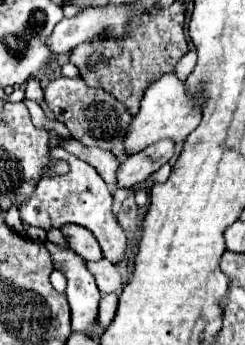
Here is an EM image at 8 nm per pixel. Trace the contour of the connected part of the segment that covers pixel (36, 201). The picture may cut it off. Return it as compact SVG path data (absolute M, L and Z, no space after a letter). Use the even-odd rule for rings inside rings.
M60 146L52 148L52 162L64 160L68 162L70 170L66 174L52 174L52 170L48 170L48 174L44 174L44 178L36 184L36 190L32 196L28 196L28 202L20 204L20 218L30 224L30 226L38 226L38 228L62 228L64 224L80 224L84 228L88 228L100 248L102 248L102 256L110 262L120 262L126 250L126 234L124 230L118 226L116 216L112 214L112 192L106 186L106 182L98 176L98 172L82 162L80 158L72 156L70 152L66 152Z

